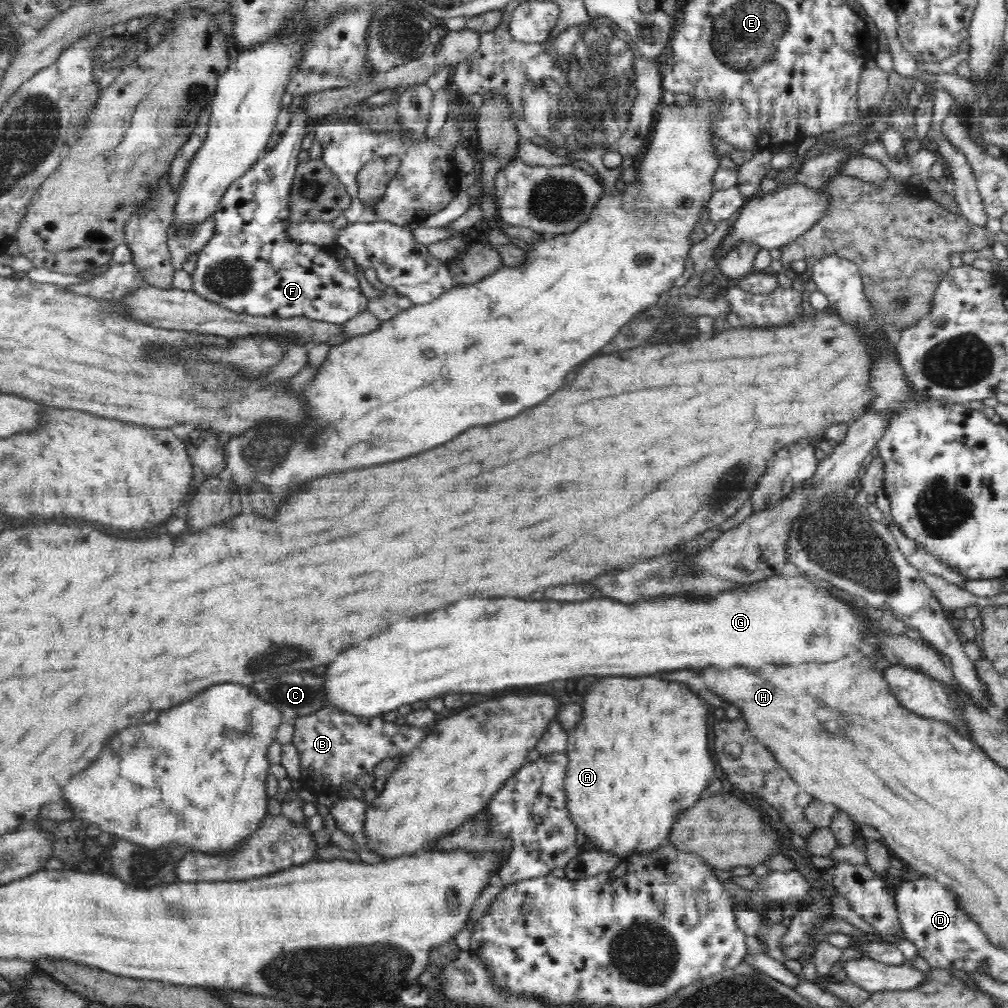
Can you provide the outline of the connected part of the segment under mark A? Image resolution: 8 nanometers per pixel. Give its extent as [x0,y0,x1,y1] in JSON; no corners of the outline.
[564,676,716,856]

